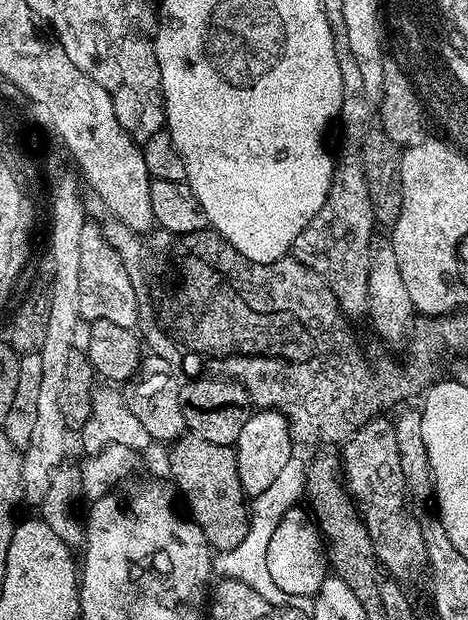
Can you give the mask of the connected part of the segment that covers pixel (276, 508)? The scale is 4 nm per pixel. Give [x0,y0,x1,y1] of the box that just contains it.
[214,456,308,604]

